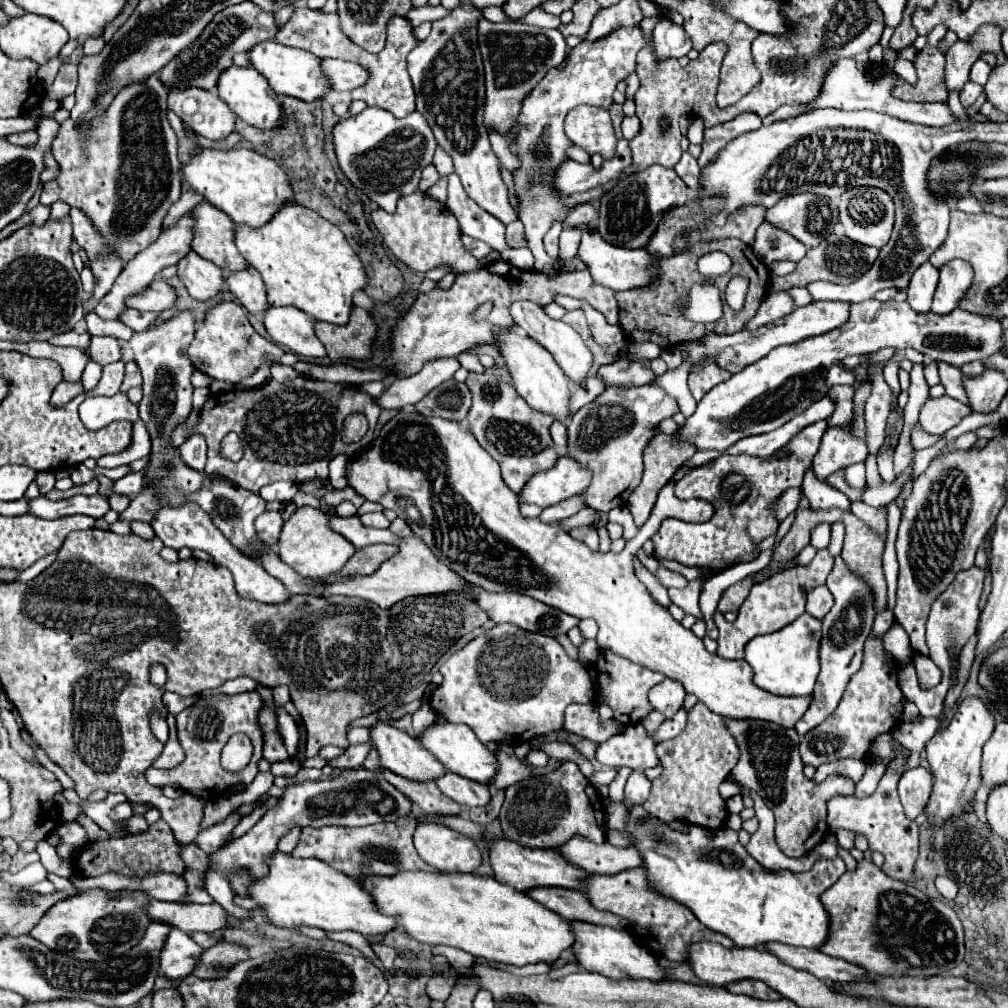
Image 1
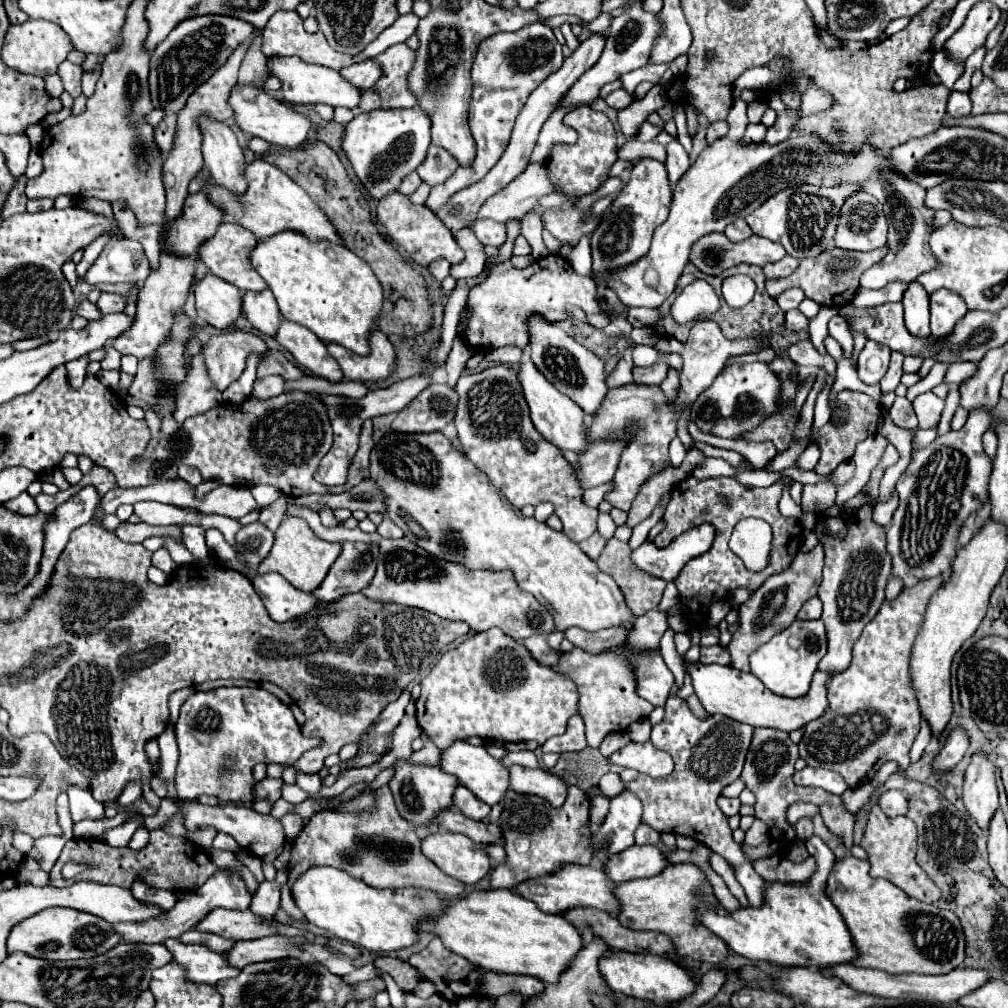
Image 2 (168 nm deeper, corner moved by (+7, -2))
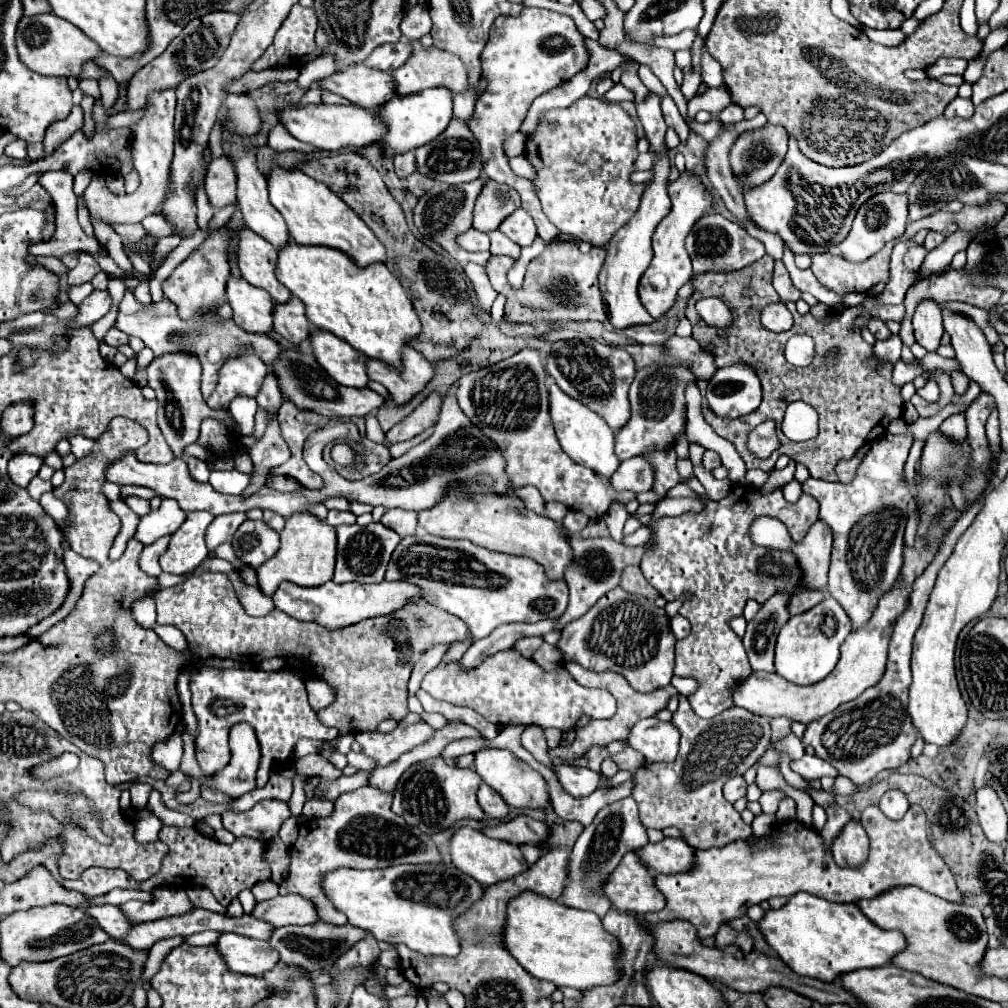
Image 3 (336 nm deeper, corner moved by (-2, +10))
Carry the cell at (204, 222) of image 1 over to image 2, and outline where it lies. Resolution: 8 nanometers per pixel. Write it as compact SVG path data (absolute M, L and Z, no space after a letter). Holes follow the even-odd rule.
M221 223L221 227L217 229L217 233L207 239L207 243L203 243L199 247L199 257L203 259L203 263L207 265L207 269L221 277L227 283L233 283L235 287L239 287L241 291L263 291L267 289L267 283L261 279L261 275L253 269L251 265L251 251L255 249L257 239L251 231L247 231L245 227L237 225L237 223Z

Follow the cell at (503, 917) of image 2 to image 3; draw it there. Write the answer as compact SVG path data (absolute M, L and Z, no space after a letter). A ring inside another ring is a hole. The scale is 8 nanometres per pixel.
M534 891L520 893L516 899L508 901L502 943L508 949L508 953L512 957L516 957L516 961L530 975L534 975L538 979L552 981L558 987L566 985L566 987L574 987L574 989L588 989L588 987L596 987L596 985L610 985L618 979L616 975L620 975L616 971L618 943L614 937L610 937L604 931L604 927L596 915L592 915L590 911L580 911L580 909L562 905L552 899L544 899L542 895L536 895Z

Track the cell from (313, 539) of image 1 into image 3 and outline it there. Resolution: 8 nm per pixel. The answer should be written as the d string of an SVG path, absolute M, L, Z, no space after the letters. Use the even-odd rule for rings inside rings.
M294 513L286 519L286 525L280 533L278 553L262 563L258 573L258 585L264 595L272 595L282 581L292 581L302 587L316 587L332 579L336 559L336 527L318 519L312 513Z

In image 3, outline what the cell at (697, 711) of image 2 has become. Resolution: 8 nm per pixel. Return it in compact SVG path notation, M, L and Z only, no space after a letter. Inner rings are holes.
M732 485L730 493L720 499L704 499L706 507L700 513L688 513L680 517L662 517L652 523L656 533L654 553L646 553L642 559L642 575L660 591L668 601L682 595L690 595L684 601L680 615L692 623L692 633L676 643L676 669L680 677L692 677L698 689L688 695L688 701L696 715L712 719L724 709L732 707L730 687L752 673L742 639L730 629L730 619L740 615L748 599L764 603L776 591L792 591L798 585L800 569L792 553L764 551L754 547L748 539L748 525L758 515L778 517L790 531L794 541L802 541L808 527L819 518L819 503L810 495L802 494L794 505L782 495L782 489L770 493L748 491L744 485Z

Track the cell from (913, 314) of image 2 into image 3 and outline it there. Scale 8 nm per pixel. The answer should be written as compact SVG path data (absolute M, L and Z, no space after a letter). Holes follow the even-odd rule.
M922 299L916 305L912 325L914 325L916 341L922 347L926 347L928 351L936 351L938 345L940 345L940 337L944 333L942 315L940 315L938 303L932 301L932 299Z

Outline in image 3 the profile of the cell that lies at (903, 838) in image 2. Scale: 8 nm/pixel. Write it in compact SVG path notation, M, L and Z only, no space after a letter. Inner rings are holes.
M870 805L862 813L862 825L870 837L870 855L858 869L838 867L832 855L824 851L818 831L802 825L800 821L776 825L774 831L780 835L778 845L764 851L752 853L746 841L734 841L720 849L700 849L696 851L692 871L654 877L654 885L664 895L666 907L656 913L646 913L644 919L650 923L686 919L696 927L698 939L704 941L714 937L724 921L742 917L750 905L768 901L776 895L792 897L800 891L824 897L828 901L856 903L858 899L872 899L880 895L880 891L898 885L916 885L946 901L962 899L948 865L932 849L926 837L926 815L920 805L912 805L898 821L888 819L878 805Z

